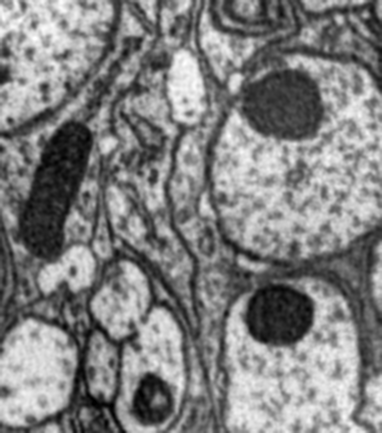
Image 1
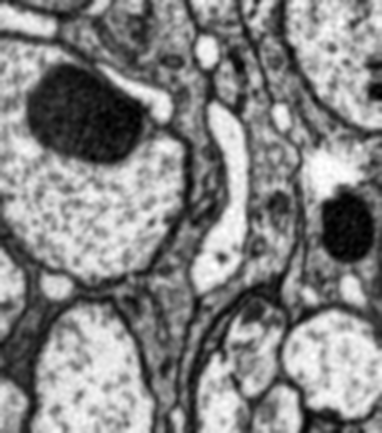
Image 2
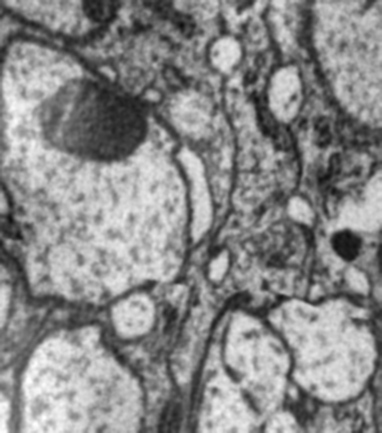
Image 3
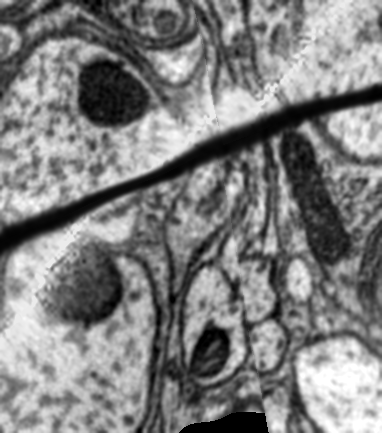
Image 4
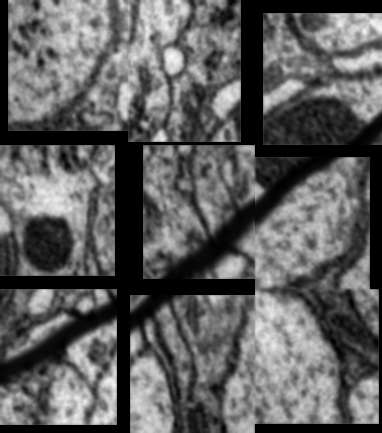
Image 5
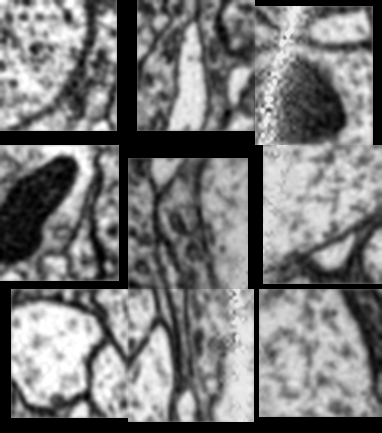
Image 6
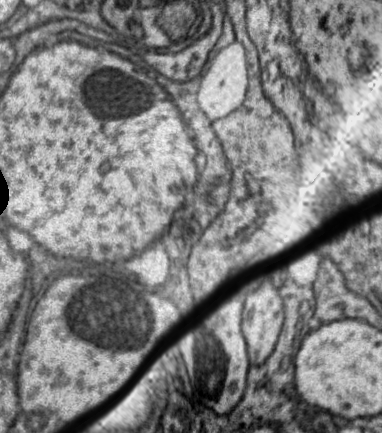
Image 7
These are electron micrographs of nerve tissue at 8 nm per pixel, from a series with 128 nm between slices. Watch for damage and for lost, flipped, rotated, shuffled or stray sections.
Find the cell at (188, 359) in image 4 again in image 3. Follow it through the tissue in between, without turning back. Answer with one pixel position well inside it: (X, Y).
(228, 423)

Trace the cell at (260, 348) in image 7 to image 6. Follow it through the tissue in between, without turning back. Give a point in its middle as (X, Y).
(111, 394)

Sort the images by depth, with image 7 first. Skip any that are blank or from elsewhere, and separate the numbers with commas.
7, 4, 1, 6, 2, 5, 3

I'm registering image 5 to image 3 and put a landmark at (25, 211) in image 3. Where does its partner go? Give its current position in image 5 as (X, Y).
(346, 199)

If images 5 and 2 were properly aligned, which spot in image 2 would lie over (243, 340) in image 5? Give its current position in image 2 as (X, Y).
(126, 349)

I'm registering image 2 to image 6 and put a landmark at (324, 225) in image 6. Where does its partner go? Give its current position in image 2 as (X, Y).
(63, 248)

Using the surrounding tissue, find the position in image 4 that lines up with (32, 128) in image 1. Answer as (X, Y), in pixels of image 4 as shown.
(333, 154)

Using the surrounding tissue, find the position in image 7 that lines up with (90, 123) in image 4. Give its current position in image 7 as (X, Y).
(93, 128)

